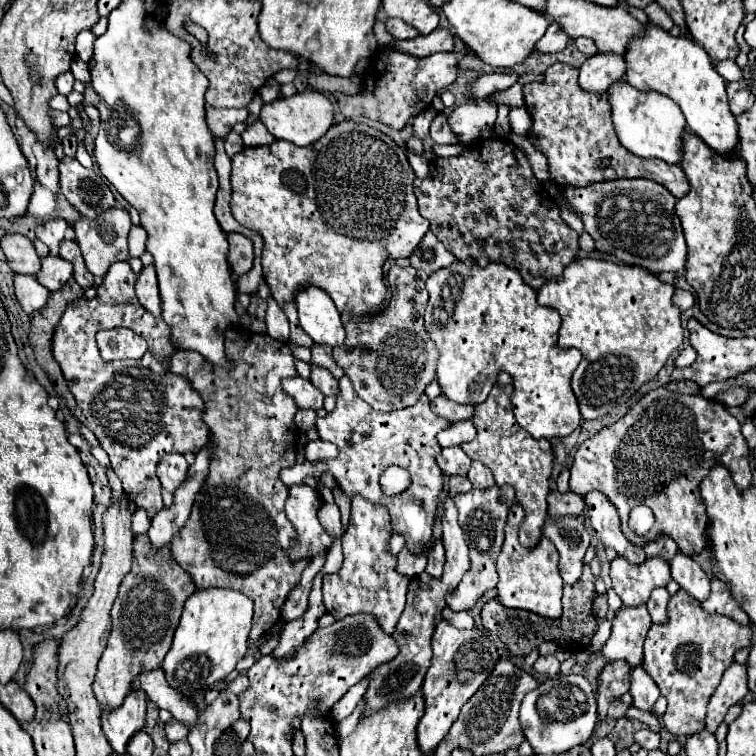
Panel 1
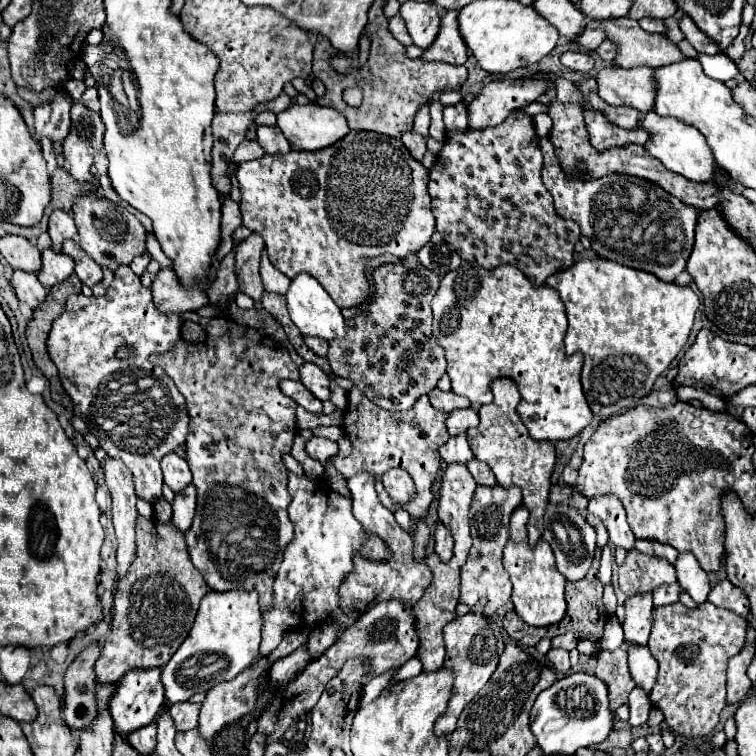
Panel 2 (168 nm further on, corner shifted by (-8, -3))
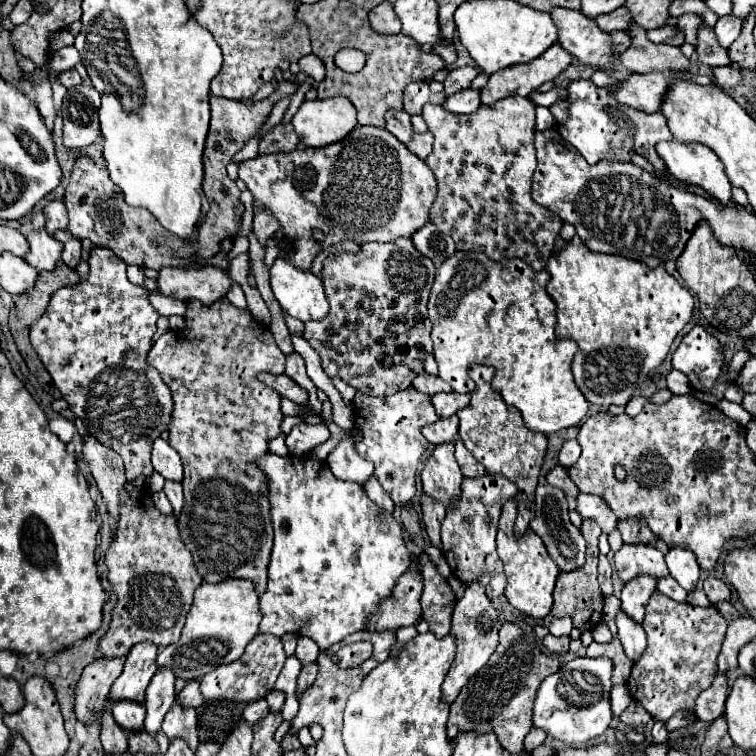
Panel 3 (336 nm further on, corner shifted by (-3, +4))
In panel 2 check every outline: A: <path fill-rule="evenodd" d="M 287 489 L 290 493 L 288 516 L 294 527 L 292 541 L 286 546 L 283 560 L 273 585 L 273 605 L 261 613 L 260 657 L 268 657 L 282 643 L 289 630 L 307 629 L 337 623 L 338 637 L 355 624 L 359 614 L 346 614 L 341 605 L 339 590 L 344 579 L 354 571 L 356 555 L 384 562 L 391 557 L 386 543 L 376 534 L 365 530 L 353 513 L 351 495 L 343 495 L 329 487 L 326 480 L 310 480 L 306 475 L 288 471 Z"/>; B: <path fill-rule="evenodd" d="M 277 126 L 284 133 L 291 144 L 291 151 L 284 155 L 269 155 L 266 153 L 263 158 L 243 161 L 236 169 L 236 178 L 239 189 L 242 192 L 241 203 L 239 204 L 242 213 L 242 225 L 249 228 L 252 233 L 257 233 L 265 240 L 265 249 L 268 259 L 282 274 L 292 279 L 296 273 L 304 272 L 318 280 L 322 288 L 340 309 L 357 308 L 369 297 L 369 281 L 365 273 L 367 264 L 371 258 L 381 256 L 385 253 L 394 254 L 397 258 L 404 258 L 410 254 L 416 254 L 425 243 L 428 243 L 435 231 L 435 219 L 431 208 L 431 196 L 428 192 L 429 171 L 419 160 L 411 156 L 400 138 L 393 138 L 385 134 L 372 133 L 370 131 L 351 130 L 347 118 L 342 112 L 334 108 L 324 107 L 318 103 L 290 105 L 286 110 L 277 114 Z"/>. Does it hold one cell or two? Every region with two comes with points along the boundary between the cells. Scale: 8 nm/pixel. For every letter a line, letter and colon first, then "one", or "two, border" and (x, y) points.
A: one
B: two, border (351, 131), (334, 143), (318, 150), (292, 148)

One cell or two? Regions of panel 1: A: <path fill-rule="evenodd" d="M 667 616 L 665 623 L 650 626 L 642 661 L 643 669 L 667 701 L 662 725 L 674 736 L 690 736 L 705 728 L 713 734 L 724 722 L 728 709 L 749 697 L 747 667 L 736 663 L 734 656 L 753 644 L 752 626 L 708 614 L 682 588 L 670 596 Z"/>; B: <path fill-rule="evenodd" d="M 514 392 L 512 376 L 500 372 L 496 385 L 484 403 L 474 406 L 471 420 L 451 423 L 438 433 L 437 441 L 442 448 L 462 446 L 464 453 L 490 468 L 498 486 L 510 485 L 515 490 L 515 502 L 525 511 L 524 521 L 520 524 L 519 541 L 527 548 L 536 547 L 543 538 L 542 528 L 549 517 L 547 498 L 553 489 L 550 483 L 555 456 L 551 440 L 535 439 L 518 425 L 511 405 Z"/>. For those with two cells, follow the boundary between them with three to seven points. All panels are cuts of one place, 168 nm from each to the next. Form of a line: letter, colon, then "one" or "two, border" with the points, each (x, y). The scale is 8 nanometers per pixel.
A: two, border (734, 661), (723, 672), (715, 687), (715, 691), (707, 703), (704, 719), (705, 727)
B: two, border (471, 420), (476, 431), (475, 437), (465, 442), (462, 446)

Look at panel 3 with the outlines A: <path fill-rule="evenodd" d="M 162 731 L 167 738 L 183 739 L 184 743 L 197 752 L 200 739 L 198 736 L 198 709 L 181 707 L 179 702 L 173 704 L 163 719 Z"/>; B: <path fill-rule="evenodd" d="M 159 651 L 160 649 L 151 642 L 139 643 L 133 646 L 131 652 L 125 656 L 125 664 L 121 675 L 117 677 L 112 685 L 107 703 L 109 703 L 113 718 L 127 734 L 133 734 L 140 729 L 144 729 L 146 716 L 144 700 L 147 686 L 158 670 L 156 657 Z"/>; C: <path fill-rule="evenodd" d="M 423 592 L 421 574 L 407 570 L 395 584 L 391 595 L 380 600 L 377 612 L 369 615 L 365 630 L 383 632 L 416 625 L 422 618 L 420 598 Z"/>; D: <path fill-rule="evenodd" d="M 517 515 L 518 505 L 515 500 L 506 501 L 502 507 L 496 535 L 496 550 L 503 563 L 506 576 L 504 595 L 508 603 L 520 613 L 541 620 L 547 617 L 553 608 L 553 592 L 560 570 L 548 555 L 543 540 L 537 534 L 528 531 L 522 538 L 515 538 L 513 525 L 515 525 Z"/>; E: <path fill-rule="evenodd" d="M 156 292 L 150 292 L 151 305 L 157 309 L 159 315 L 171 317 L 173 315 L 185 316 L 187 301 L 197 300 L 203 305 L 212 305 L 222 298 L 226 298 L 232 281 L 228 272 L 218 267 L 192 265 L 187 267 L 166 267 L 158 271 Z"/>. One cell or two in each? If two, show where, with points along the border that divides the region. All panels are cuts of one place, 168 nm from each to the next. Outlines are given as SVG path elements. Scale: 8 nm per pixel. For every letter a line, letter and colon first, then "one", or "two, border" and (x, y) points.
A: one
B: two, border (109, 704), (119, 699), (130, 699), (143, 704)
C: one
D: one
E: two, border (156, 292), (174, 296), (186, 302)

